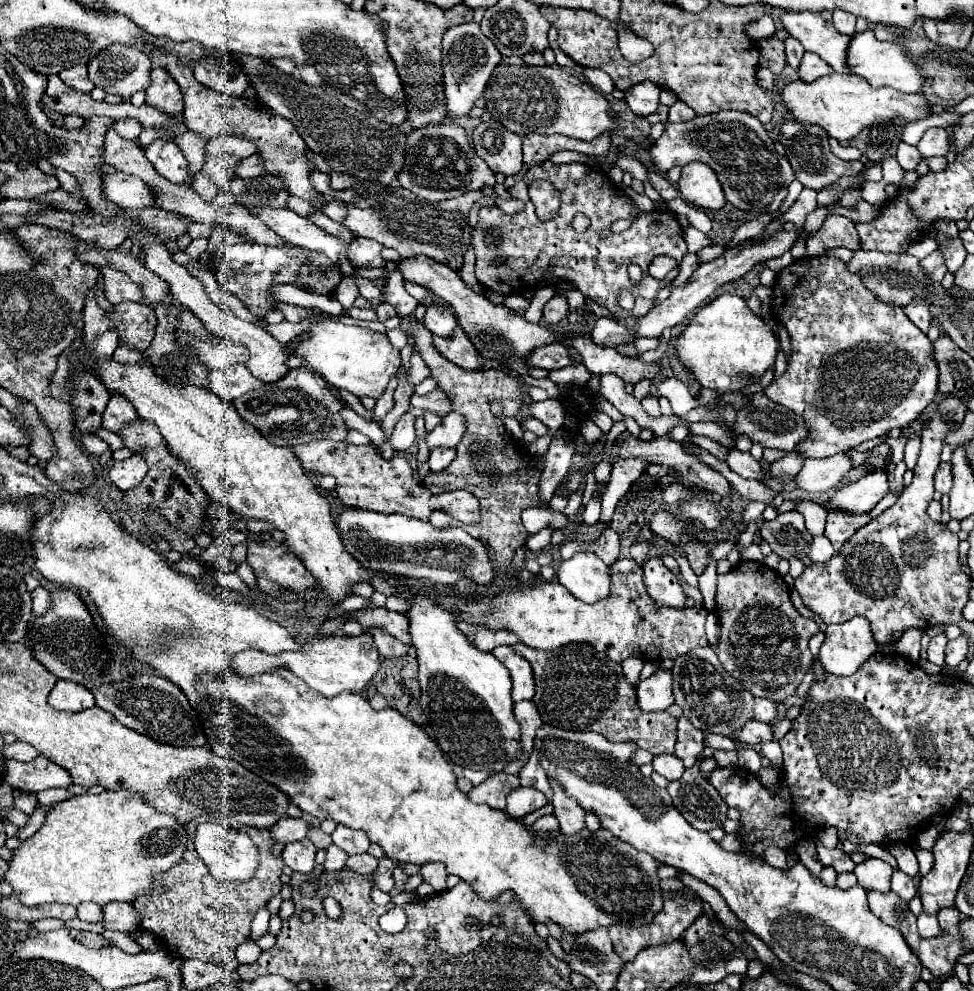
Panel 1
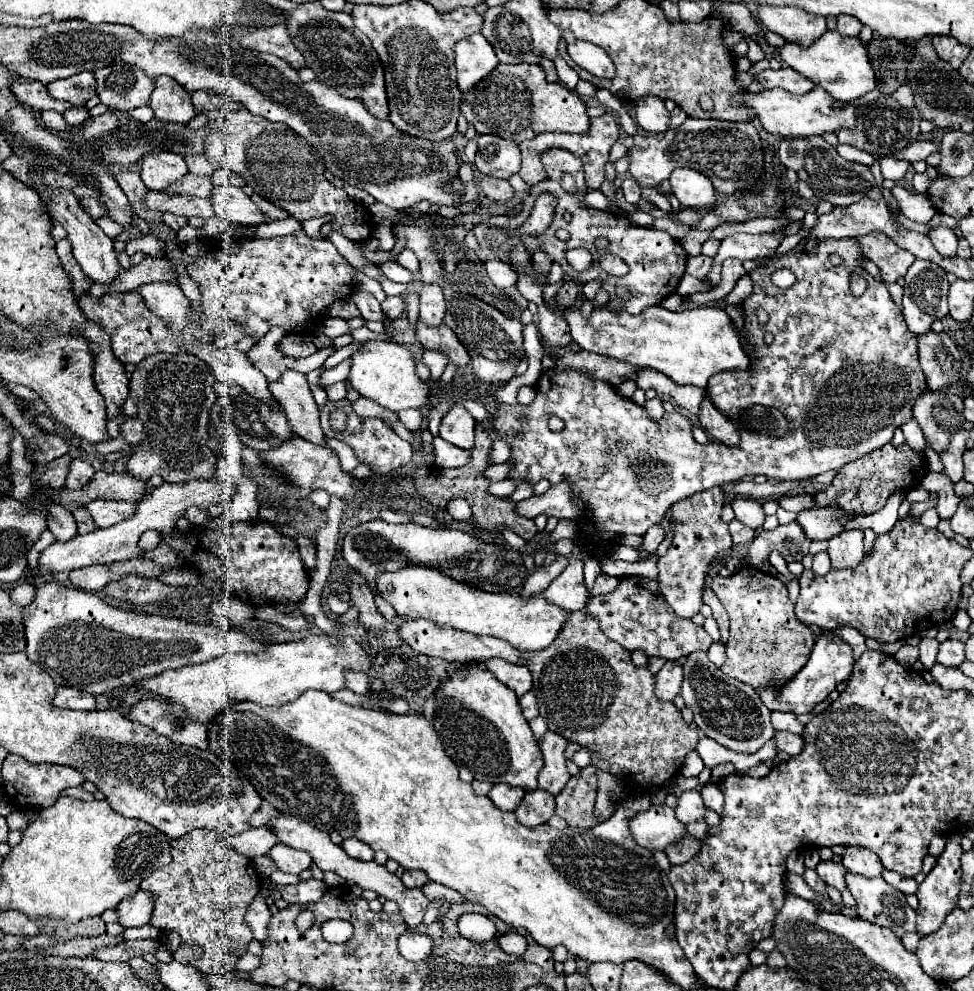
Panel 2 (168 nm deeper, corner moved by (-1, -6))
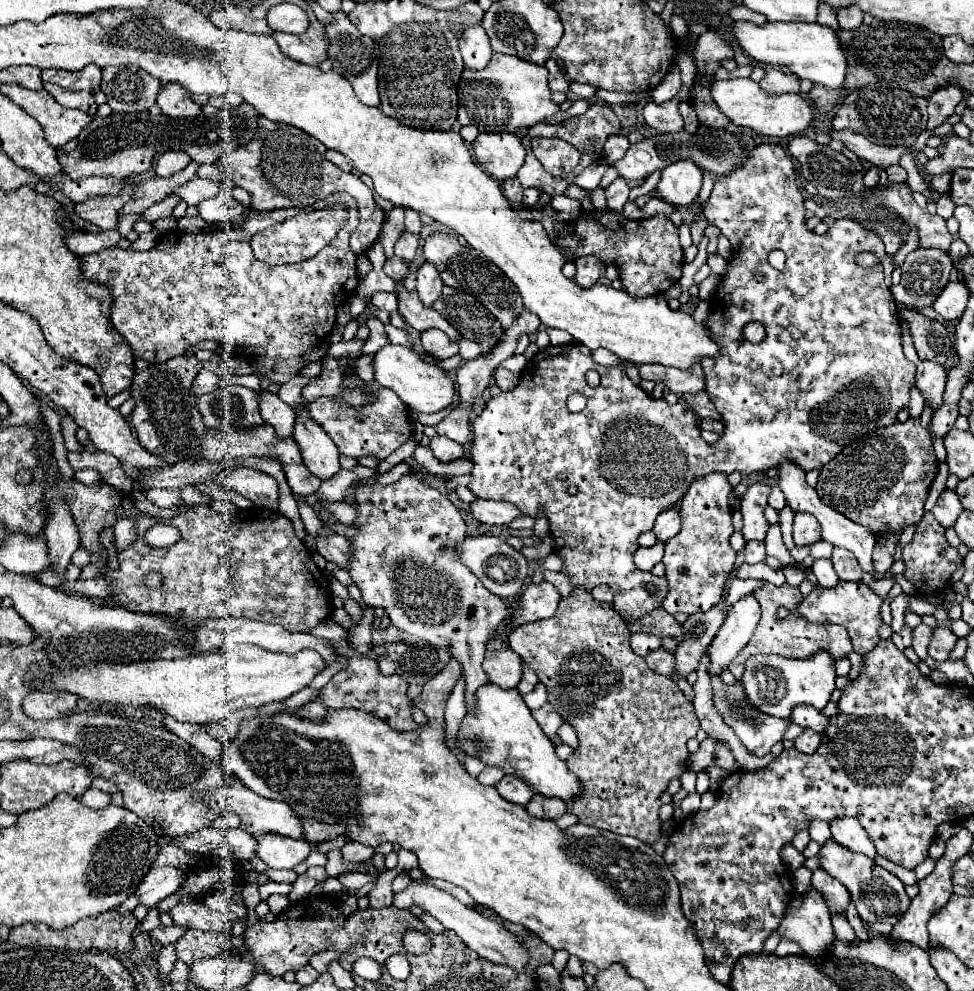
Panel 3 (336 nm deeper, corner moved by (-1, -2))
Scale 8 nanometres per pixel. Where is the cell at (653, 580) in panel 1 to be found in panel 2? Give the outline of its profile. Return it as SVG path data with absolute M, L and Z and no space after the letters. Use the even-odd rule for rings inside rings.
M712 487L708 491L682 499L674 503L674 507L670 507L670 517L676 523L676 527L674 527L674 539L672 539L668 553L658 559L658 571L660 571L658 585L668 605L680 617L690 619L692 615L700 611L700 607L704 605L702 587L706 585L704 569L710 571L710 563L718 551L732 547L728 523L720 519L720 509L724 501L726 499L724 499L722 487Z

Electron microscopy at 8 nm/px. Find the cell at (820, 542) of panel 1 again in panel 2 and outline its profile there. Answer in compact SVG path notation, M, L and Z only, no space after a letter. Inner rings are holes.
M818 553L818 555L814 555L812 571L814 571L816 575L826 575L826 573L830 571L830 557L828 557L828 553Z

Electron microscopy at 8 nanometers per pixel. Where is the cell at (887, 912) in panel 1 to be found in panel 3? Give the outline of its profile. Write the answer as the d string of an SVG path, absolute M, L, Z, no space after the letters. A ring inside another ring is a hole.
M828 841L820 849L818 857L820 857L822 869L826 869L832 877L836 877L850 891L850 897L858 909L858 915L864 921L896 925L902 919L902 915L906 913L910 905L910 897L906 897L904 885L896 875L878 867L872 859L866 859L866 855L846 851L844 847L838 847L838 843L832 843L832 841Z

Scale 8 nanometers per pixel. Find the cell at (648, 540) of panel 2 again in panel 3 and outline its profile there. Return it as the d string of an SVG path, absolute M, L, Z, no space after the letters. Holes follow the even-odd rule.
M668 509L668 511L662 511L658 517L656 517L656 523L654 523L654 535L658 541L668 541L670 537L674 537L678 531L680 531L680 515L678 515L678 509Z

